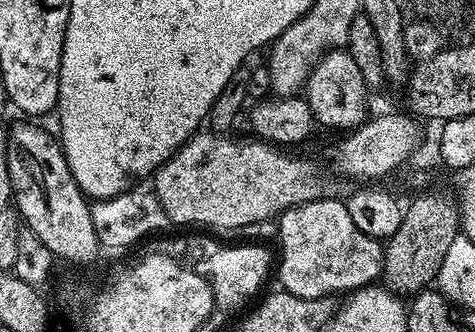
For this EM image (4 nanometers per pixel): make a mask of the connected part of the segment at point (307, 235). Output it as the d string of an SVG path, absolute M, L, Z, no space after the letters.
M331 197L315 199L290 208L279 216L280 223L280 255L278 251L278 271L280 267L279 286L285 291L307 299L323 299L339 296L339 291L351 293L361 287L375 284L384 270L384 248L381 240L366 237L358 225L350 218L347 202Z

